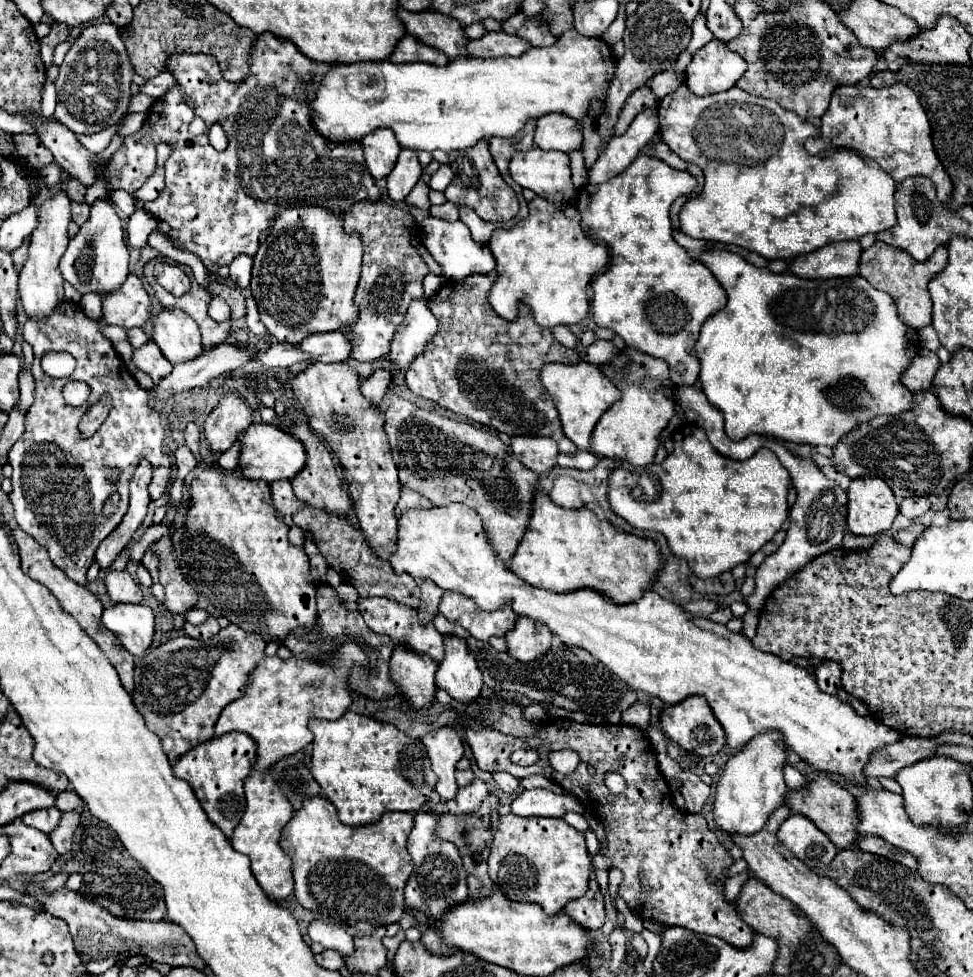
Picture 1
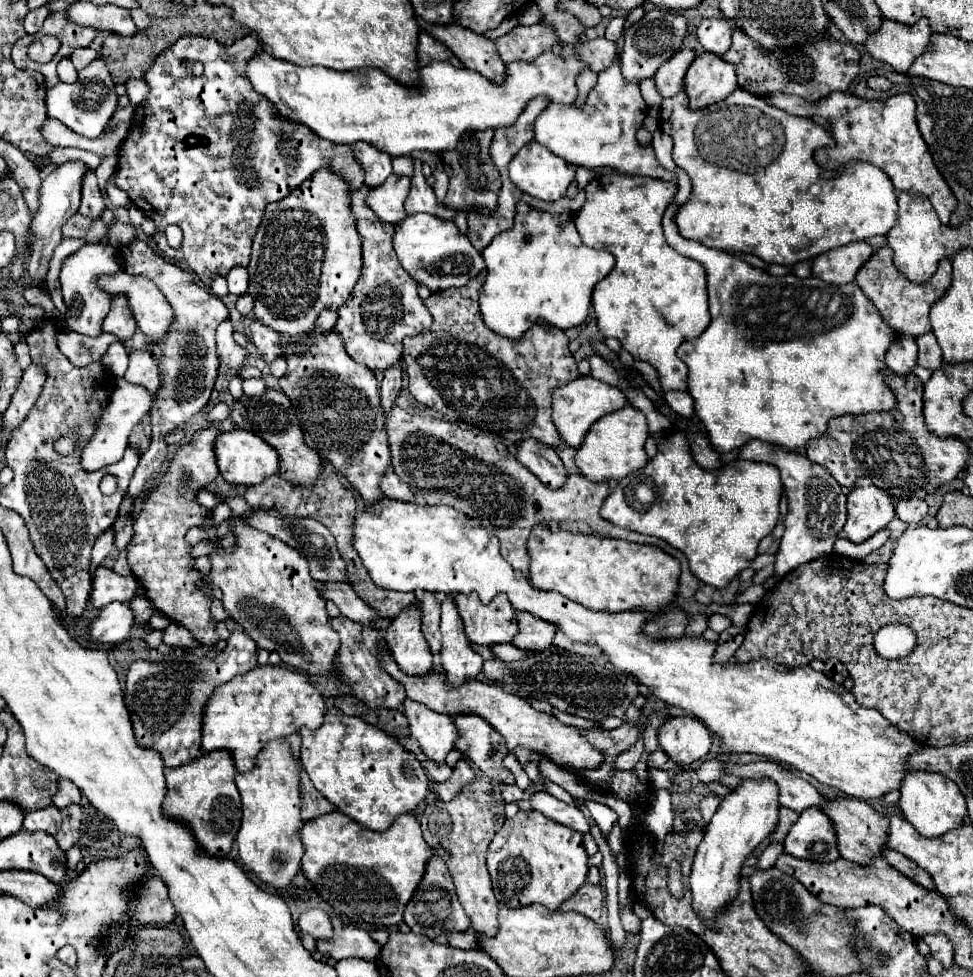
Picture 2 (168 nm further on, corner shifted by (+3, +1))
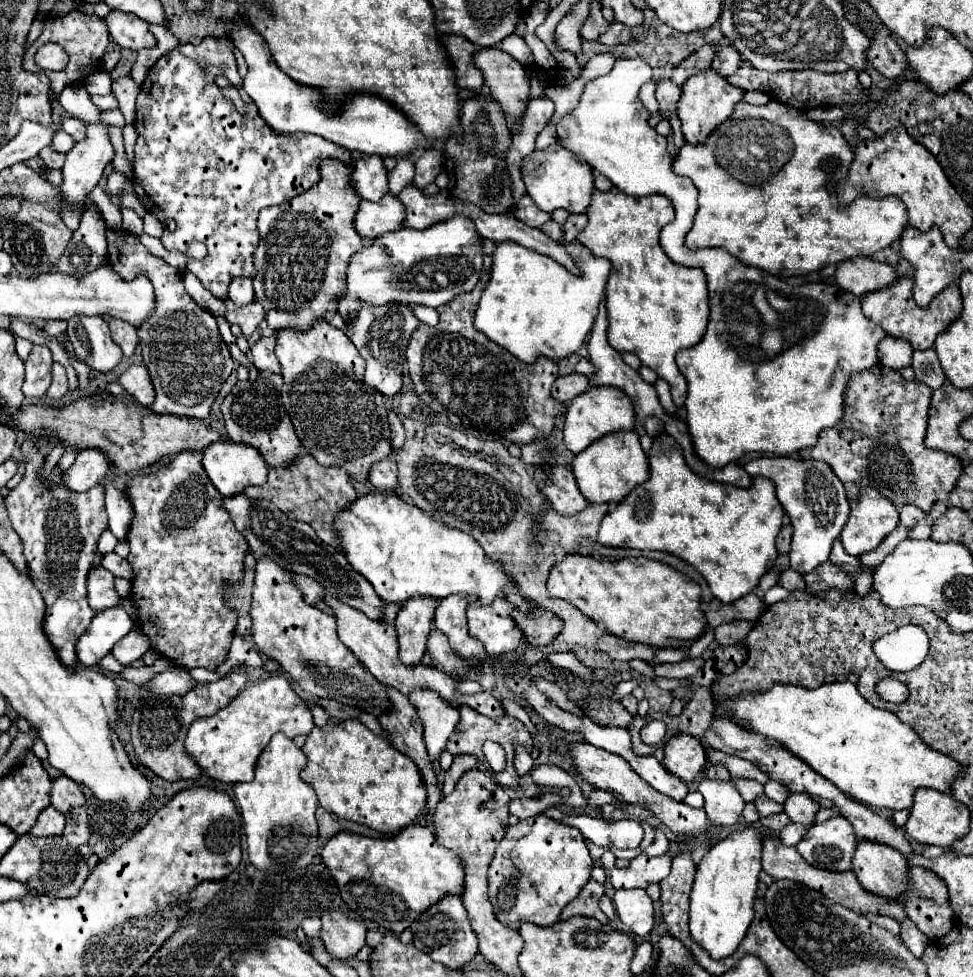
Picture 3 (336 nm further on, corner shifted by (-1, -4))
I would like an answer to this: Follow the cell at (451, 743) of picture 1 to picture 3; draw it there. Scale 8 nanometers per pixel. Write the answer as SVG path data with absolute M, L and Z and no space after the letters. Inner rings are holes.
M415 691L409 695L409 701L421 719L427 753L433 761L439 761L447 741L457 729L459 711L457 707L447 707L447 703L443 703L439 695L431 695L431 691Z

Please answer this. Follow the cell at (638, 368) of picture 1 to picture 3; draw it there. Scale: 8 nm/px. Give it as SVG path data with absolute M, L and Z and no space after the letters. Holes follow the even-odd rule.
M635 429L615 431L597 439L575 457L571 467L583 497L591 503L621 501L635 485L649 479L649 461L641 449L639 433Z

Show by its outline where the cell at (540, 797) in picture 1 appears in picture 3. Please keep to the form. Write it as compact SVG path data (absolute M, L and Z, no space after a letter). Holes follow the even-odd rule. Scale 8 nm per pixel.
M549 807L545 815L569 827L579 829L587 841L603 847L615 845L619 849L637 849L643 839L643 829L637 821L625 819L625 821L607 823L605 819L595 819L591 815L569 815L555 807Z

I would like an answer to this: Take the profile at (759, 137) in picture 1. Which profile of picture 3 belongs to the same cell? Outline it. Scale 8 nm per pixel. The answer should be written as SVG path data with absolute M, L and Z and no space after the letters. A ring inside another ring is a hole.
M741 101L741 105L735 107L733 117L715 129L705 143L683 143L679 155L673 159L673 171L689 177L699 189L699 211L685 237L685 245L689 249L723 247L745 265L783 277L805 275L819 271L825 265L835 265L859 255L873 255L875 251L889 247L895 239L899 239L909 221L901 199L873 199L861 195L861 199L841 207L827 191L829 185L847 177L851 159L853 149L837 129L827 129L803 113L787 111L787 107L781 107L775 101L767 105Z

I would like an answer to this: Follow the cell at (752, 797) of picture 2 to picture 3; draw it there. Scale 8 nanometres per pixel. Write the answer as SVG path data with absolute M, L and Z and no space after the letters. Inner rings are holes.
M743 827L711 845L697 865L697 875L691 891L689 931L693 939L709 951L713 959L729 957L741 943L751 925L753 899L757 893L757 875L761 871L765 833L755 827Z

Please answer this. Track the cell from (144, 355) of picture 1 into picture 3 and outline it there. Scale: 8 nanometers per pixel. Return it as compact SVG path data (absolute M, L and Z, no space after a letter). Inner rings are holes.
M131 365L121 377L119 383L145 407L151 407L155 401L155 389L145 365Z

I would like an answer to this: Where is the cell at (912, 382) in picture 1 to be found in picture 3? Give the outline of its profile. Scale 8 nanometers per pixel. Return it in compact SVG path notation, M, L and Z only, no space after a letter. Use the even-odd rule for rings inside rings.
M885 337L879 345L879 361L895 371L901 371L905 367L911 365L911 355L913 355L913 347L911 343L903 341L903 339L895 339L895 337Z

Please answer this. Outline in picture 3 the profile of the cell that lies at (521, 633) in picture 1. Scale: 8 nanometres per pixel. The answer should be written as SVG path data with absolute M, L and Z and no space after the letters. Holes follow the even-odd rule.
M515 609L511 615L531 647L547 647L563 629L563 621L555 613L535 609L531 615L523 615Z

